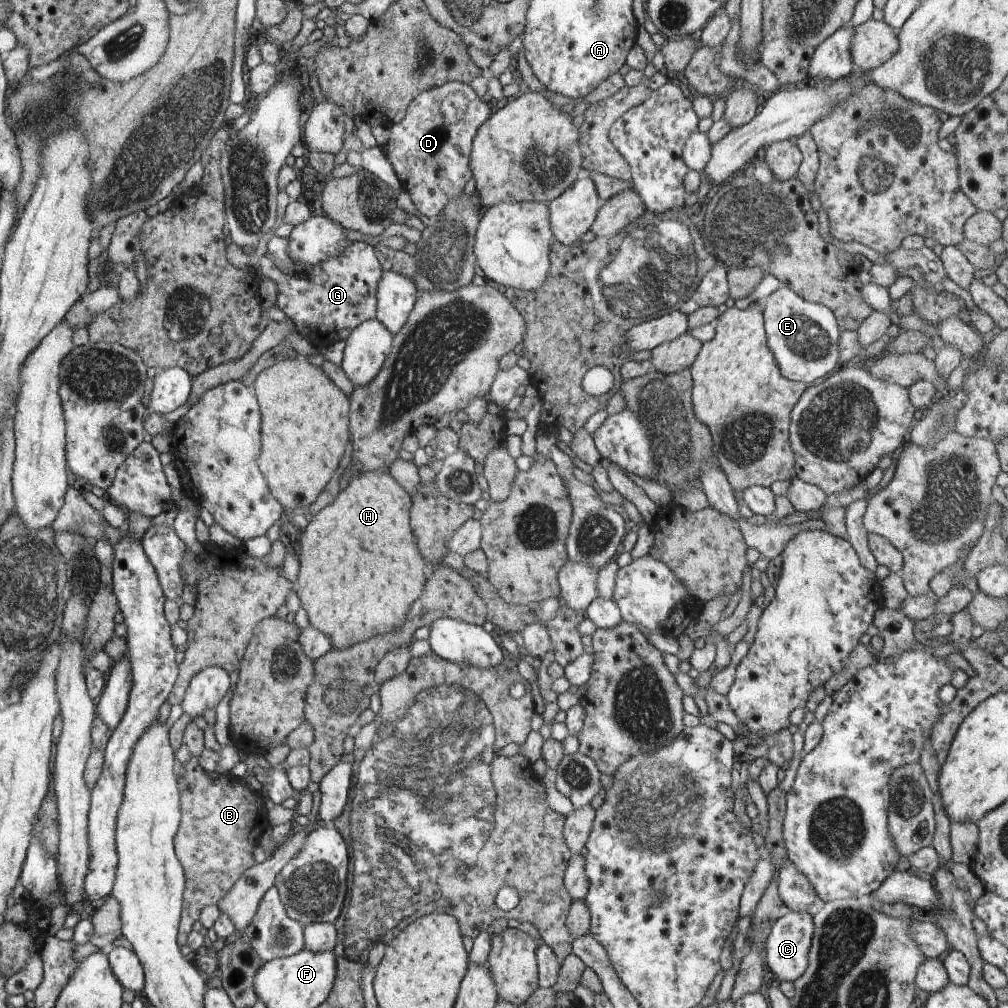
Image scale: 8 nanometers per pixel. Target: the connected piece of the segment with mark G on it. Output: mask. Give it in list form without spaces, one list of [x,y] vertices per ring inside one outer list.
[[[362,241],[353,242],[342,254],[332,256],[288,282],[278,284],[277,305],[286,313],[286,317],[293,321],[295,330],[300,336],[317,348],[324,349],[340,340],[345,342],[362,322],[368,321],[368,318],[377,319],[376,286],[378,290],[378,282],[380,282],[386,266],[376,258],[372,246]]]

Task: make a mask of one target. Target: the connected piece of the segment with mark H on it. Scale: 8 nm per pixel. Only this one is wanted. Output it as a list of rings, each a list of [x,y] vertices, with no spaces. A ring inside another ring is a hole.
[[[362,472],[356,478],[350,479],[343,484],[340,494],[336,500],[329,506],[326,506],[322,511],[313,516],[309,523],[302,527],[300,543],[300,570],[298,572],[298,584],[296,584],[296,593],[302,603],[303,608],[308,613],[310,625],[315,630],[324,632],[332,638],[332,645],[335,648],[350,648],[357,643],[368,641],[373,637],[392,632],[398,629],[398,626],[403,626],[406,622],[408,610],[412,607],[412,602],[422,594],[424,584],[427,582],[425,575],[425,561],[418,550],[416,536],[414,535],[411,526],[411,495],[402,488],[402,486],[389,474],[389,472]]]

